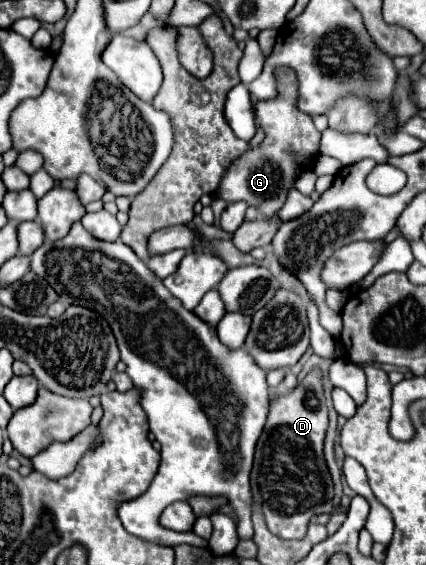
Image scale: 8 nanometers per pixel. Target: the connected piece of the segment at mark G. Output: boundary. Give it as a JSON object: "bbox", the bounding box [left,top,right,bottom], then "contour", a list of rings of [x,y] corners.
{"bbox":[218,68,320,218],"contour":[[[278,68],[278,96],[272,100],[264,100],[256,104],[256,112],[260,118],[260,124],[266,132],[266,138],[260,148],[246,150],[224,174],[218,196],[226,202],[246,200],[252,206],[258,206],[260,212],[270,218],[274,216],[286,200],[288,190],[294,184],[296,174],[302,168],[310,168],[314,158],[318,156],[318,142],[320,132],[316,130],[312,118],[296,108],[298,100],[298,76],[296,72],[290,72],[290,68]]]}

